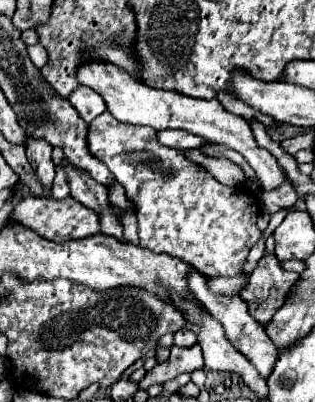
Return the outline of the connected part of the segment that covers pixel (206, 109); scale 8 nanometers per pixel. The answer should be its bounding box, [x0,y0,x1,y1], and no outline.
[77,63,287,191]

